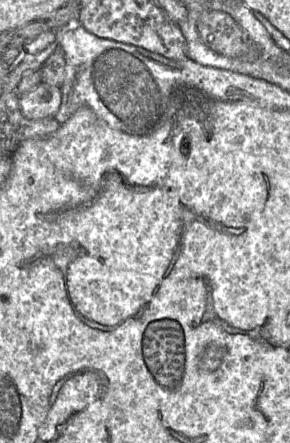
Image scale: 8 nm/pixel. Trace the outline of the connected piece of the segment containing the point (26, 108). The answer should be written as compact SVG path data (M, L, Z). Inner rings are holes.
M44 82L19 98L21 112L30 120L53 118L62 101L61 89Z

